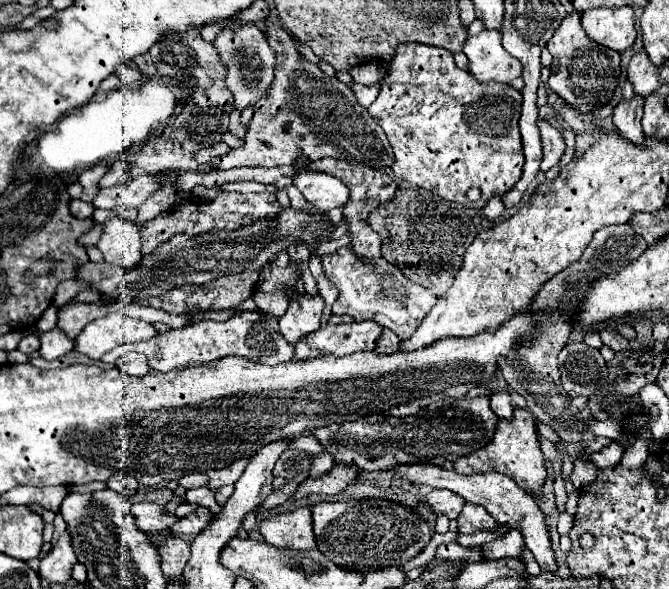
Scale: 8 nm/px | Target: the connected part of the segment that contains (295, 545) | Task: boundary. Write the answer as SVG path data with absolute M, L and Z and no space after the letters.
M298 508L290 514L278 514L260 522L260 534L268 544L290 550L312 550L316 538L312 532L310 508Z

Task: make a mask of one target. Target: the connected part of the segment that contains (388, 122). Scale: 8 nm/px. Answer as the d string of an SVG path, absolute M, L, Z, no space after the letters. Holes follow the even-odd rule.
M400 44L396 56L390 62L390 74L382 80L380 96L368 108L378 126L386 132L390 146L394 148L396 162L392 172L398 180L408 180L418 188L438 194L446 202L458 202L468 208L484 208L492 196L502 196L508 192L522 176L524 154L520 152L520 108L522 94L510 84L500 82L478 82L466 70L454 64L448 50L428 44ZM470 188L480 188L482 198L472 202L466 192Z

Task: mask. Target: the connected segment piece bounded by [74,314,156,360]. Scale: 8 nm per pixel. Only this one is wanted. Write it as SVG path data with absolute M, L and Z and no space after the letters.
M108 314L88 324L76 336L74 350L92 360L100 360L108 350L120 344L142 342L142 340L150 340L152 336L156 336L152 324L130 318L126 314Z

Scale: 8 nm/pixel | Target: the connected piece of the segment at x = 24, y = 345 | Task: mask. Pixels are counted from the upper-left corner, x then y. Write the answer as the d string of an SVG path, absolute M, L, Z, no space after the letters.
M26 334L26 336L20 340L20 344L18 344L18 350L24 352L24 354L32 354L32 352L36 352L38 348L40 348L40 338L38 338L38 334Z

